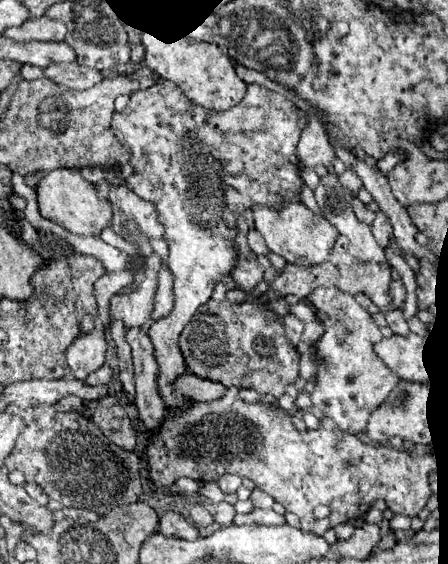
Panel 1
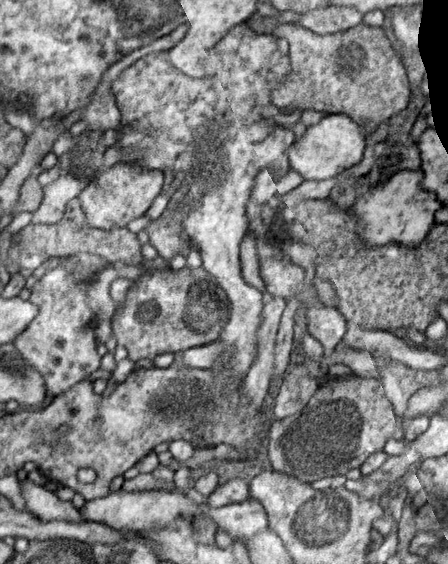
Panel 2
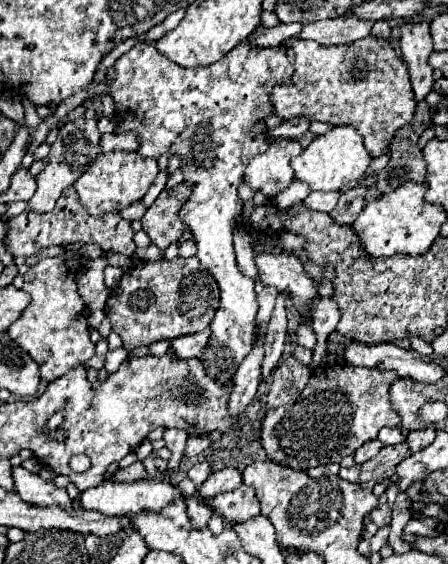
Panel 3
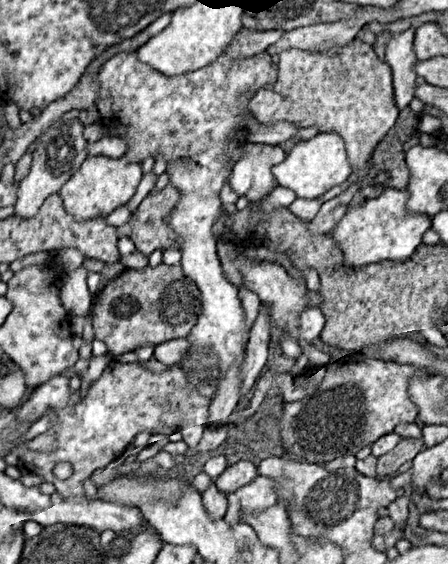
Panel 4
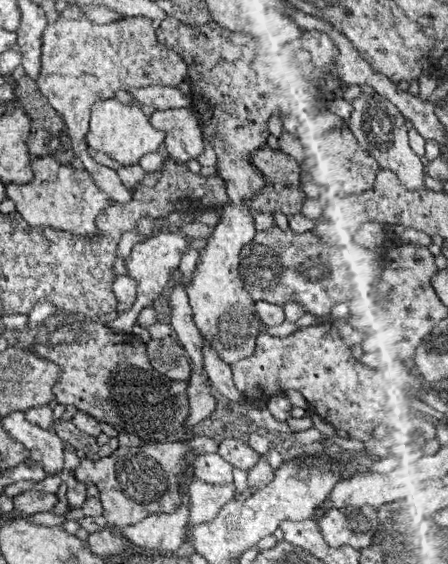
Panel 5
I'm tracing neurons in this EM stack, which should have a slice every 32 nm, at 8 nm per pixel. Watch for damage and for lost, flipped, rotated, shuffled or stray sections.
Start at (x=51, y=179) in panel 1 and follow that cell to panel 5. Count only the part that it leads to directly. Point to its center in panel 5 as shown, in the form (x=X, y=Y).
(x=124, y=132)

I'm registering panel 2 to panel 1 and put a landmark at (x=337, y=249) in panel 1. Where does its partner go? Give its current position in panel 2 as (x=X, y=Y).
(x=77, y=213)

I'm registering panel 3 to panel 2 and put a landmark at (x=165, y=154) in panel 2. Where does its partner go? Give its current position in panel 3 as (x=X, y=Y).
(x=158, y=142)

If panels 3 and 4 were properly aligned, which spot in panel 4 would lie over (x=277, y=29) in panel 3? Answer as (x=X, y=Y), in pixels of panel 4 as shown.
(x=261, y=36)

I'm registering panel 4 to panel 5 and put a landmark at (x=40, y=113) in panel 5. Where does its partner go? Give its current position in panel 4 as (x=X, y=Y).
(x=394, y=146)

